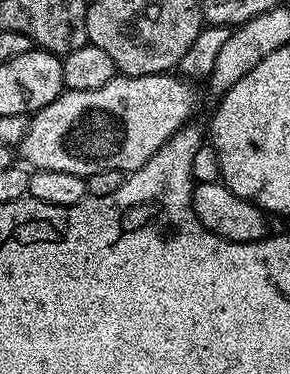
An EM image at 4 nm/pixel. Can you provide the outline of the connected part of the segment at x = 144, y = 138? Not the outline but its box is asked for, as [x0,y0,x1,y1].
[20,73,194,178]

